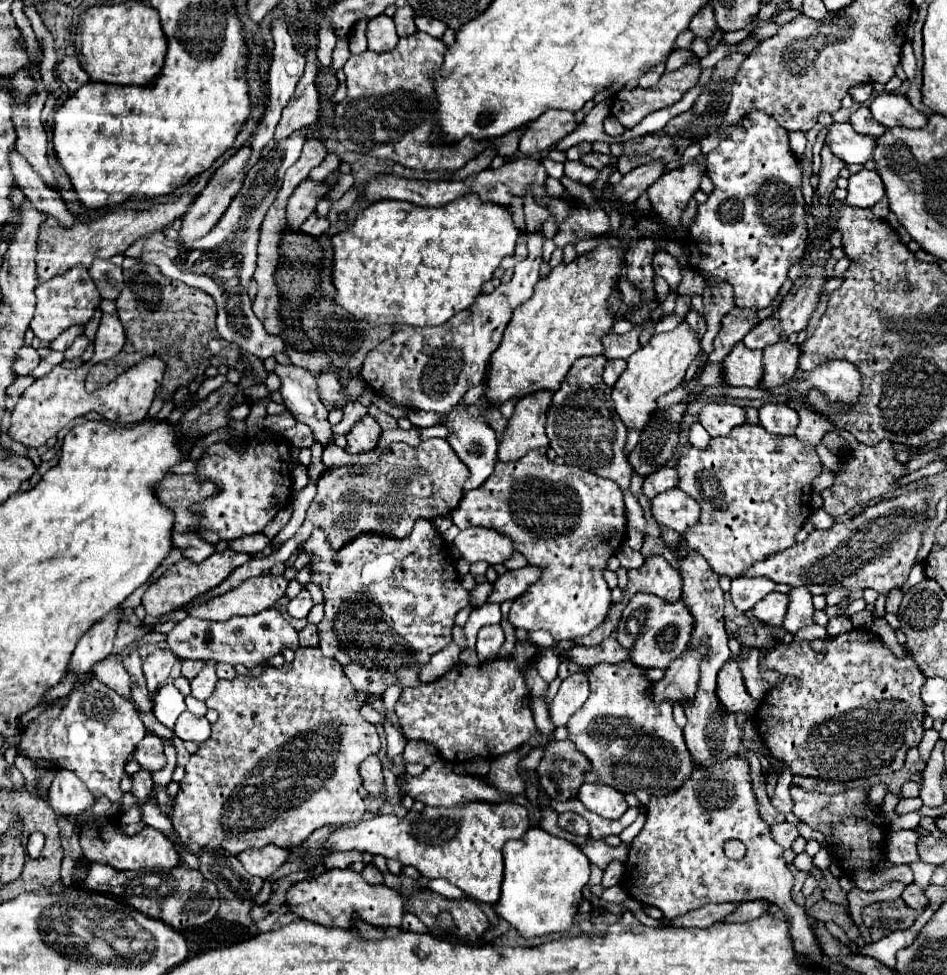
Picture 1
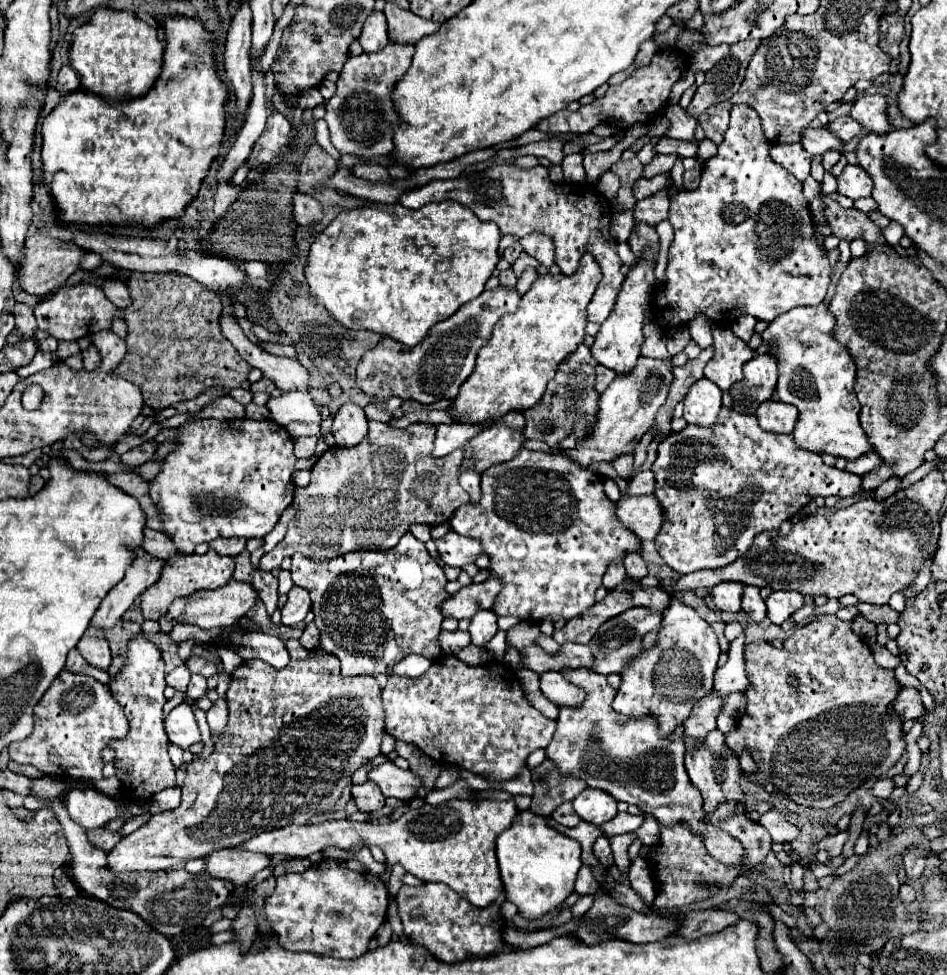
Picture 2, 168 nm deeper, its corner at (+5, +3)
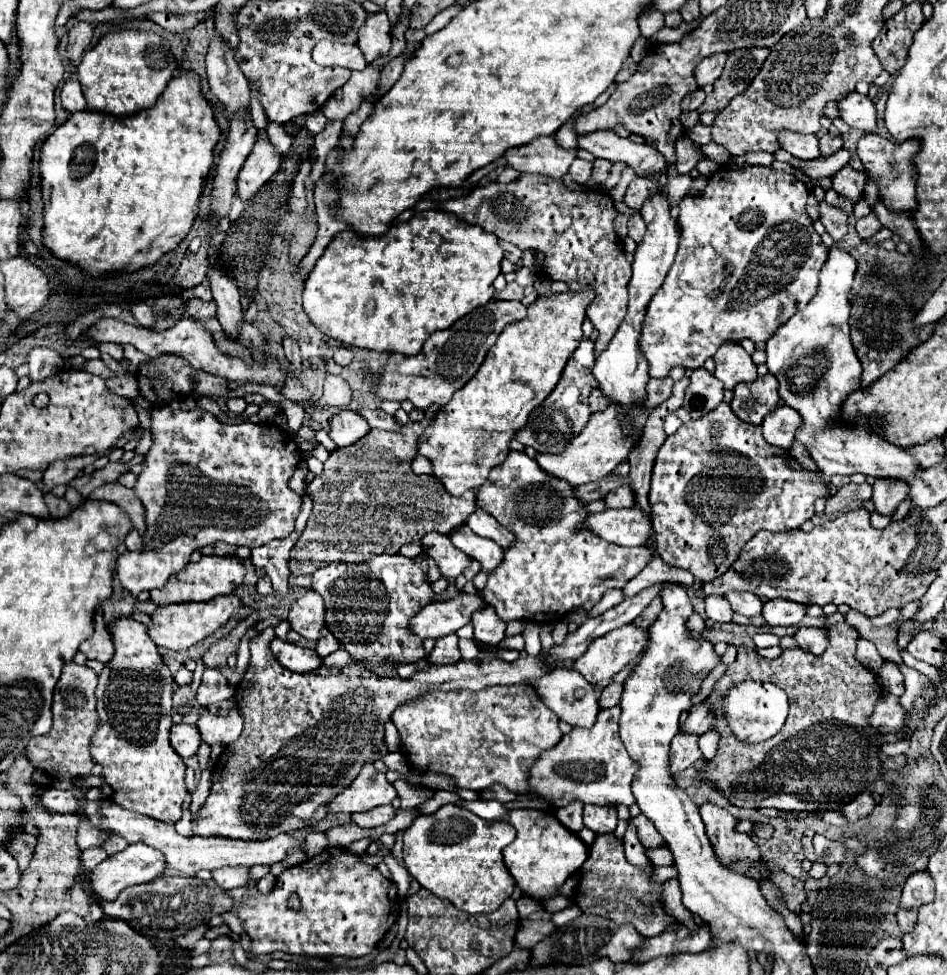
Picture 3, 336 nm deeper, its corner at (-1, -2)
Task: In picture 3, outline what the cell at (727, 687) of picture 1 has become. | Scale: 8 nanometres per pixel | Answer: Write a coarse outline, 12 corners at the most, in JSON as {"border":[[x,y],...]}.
{"border":[[678,733],[672,739],[674,775],[702,759],[700,735]]}

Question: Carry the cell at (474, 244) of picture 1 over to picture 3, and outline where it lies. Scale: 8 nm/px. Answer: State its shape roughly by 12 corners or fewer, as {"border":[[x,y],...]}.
{"border":[[440,209],[342,231],[304,311],[416,355],[494,297],[494,233]]}

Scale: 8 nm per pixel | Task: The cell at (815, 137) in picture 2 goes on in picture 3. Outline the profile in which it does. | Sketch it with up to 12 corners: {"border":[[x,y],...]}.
{"border":[[778,135],[782,149],[798,159],[820,155],[816,135]]}

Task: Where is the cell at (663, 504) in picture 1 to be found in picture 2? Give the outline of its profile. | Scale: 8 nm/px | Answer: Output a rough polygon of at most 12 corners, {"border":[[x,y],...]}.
{"border":[[622,496],[616,518],[640,540],[664,522],[650,496]]}

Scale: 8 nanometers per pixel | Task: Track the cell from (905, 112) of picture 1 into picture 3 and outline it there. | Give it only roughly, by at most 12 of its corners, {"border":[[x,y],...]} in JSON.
{"border":[[854,91],[838,101],[842,121],[864,133],[876,131],[876,107]]}

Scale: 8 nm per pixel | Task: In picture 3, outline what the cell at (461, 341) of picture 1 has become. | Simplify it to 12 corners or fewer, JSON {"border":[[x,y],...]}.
{"border":[[492,299],[390,353],[374,395],[444,407],[476,375],[520,301]]}

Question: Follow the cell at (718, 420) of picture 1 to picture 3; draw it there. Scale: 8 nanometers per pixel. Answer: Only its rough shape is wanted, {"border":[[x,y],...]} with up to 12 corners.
{"border":[[704,367],[694,369],[684,409],[700,419],[722,403],[724,387]]}

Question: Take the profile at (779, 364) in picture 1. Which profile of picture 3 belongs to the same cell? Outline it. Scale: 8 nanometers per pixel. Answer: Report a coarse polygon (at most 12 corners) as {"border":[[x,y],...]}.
{"border":[[766,373],[738,383],[730,407],[760,425],[778,407],[778,381]]}

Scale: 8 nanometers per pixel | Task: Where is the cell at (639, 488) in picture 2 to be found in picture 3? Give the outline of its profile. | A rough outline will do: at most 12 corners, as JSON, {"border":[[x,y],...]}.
{"border":[[616,487],[604,499],[608,507],[634,507],[634,491]]}

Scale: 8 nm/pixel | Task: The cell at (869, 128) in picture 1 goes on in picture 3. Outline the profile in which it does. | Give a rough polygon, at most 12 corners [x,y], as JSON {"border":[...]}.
{"border":[[830,133],[820,137],[824,157],[832,155],[844,143],[842,135]]}

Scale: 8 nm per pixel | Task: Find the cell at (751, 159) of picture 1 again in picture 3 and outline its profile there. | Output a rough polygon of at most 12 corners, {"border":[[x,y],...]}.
{"border":[[720,169],[680,201],[652,377],[768,341],[818,291],[808,189]]}

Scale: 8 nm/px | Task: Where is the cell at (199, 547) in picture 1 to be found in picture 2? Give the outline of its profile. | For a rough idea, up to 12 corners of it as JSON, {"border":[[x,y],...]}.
{"border":[[144,528],[142,550],[156,558],[172,556],[172,540]]}

